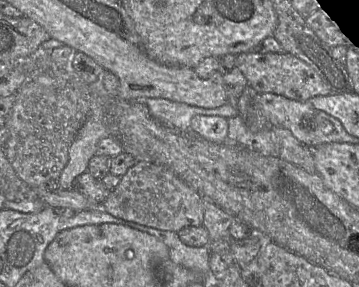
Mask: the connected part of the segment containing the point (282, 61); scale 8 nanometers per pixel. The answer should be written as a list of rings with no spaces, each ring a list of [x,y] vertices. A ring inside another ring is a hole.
[[[286,52],[241,53],[236,55],[235,66],[243,73],[248,85],[259,94],[273,93],[299,102],[306,102],[315,96],[331,94],[330,88],[308,64]]]

